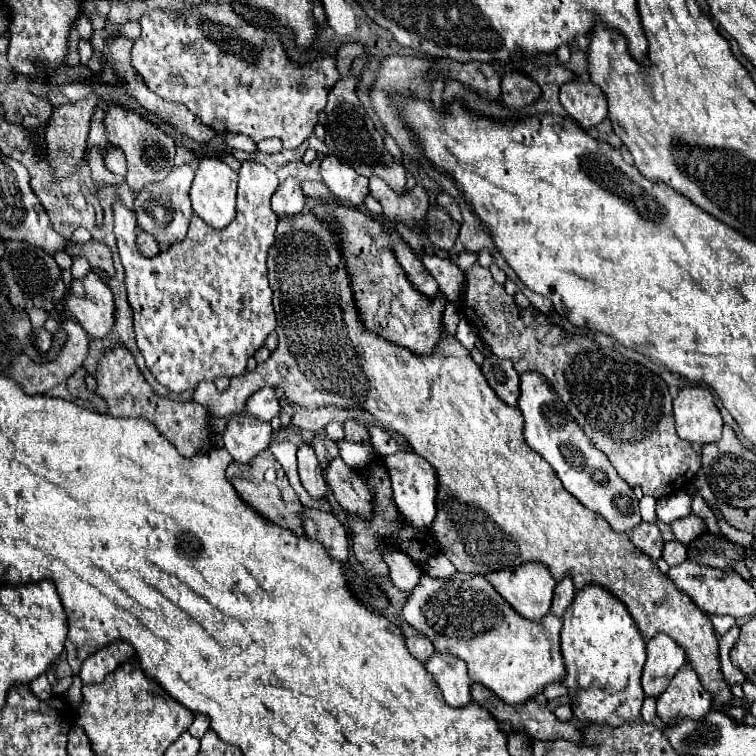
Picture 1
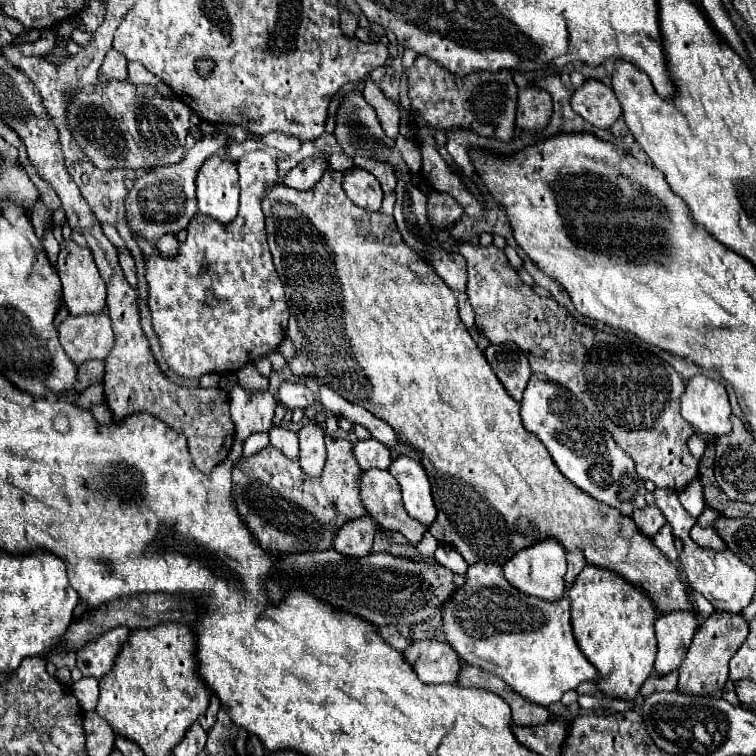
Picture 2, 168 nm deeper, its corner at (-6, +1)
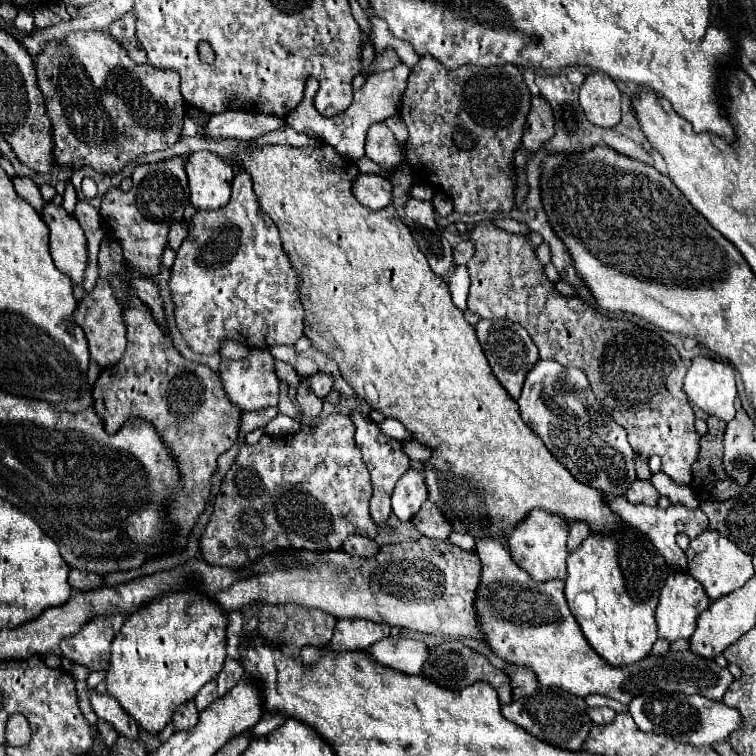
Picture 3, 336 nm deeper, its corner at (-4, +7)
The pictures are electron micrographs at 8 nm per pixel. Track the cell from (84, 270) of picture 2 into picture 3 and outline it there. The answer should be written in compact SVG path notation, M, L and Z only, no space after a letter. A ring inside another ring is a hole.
M45 202L41 216L51 230L51 256L55 266L69 274L73 284L83 282L83 274L87 268L87 240L83 228L75 220L75 216L67 214L63 206L53 202Z

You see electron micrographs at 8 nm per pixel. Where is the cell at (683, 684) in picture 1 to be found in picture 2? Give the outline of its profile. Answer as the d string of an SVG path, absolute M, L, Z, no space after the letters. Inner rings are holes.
M729 612L711 614L695 632L689 652L679 668L677 692L687 696L711 696L711 692L721 690L729 678L729 660L747 638L747 632L749 628L741 614L729 614Z

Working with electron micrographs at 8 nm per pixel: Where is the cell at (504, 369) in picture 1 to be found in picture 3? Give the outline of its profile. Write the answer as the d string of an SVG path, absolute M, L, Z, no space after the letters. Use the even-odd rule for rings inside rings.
M479 320L475 324L475 330L477 330L479 344L481 344L481 348L483 348L485 356L487 356L487 360L489 360L489 366L491 366L493 374L497 376L501 386L505 386L509 396L513 400L517 400L519 394L521 394L523 380L525 380L527 372L539 360L537 346L533 344L533 340L525 332L525 328L521 328L521 324L517 324L513 320Z

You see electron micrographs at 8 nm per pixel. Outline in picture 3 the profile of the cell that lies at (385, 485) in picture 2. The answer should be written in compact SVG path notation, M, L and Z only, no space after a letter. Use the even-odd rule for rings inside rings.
M429 500L421 506L421 510L417 512L417 516L411 520L411 524L429 538L437 538L437 540L447 540L453 532L453 526L449 524L449 520L445 520L443 512L431 504Z

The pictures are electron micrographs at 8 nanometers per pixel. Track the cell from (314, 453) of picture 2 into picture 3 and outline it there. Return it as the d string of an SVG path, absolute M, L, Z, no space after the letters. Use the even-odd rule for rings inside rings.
M303 376L301 378L301 384L297 388L297 402L301 406L301 412L305 414L305 418L301 420L301 426L303 428L309 428L315 424L321 408L323 408L323 400L317 398L313 392L309 392L309 386L307 386L307 378Z

